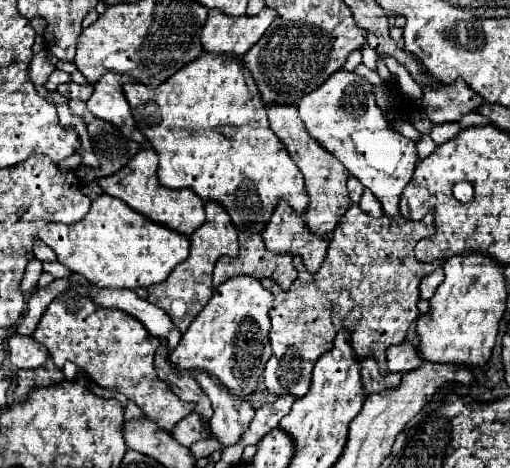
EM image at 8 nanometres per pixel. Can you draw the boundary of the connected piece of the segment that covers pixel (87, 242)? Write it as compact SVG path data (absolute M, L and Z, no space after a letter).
M100 195L94 199L88 215L78 223L46 223L38 231L38 237L72 273L80 273L96 287L120 289L162 283L170 271L188 257L190 249L188 237L146 219L112 195Z

